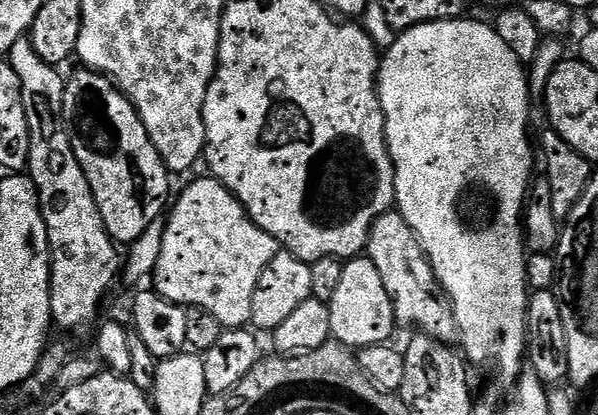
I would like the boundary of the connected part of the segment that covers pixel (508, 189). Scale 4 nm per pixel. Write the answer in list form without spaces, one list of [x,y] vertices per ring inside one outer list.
[[[450,19],[448,21],[428,21],[422,25],[416,25],[410,29],[397,33],[397,42],[389,49],[384,50],[383,56],[379,61],[377,70],[377,94],[381,100],[383,107],[383,115],[385,116],[385,142],[389,148],[389,154],[393,160],[395,167],[395,202],[396,212],[400,213],[401,218],[411,227],[411,231],[419,239],[419,243],[423,247],[423,251],[427,255],[427,259],[431,263],[431,267],[437,276],[437,282],[445,288],[445,294],[453,303],[453,317],[457,321],[457,327],[460,336],[465,336],[465,349],[463,348],[464,356],[467,358],[468,364],[473,365],[490,365],[497,372],[497,377],[501,381],[516,382],[523,368],[523,362],[527,357],[527,346],[525,343],[525,309],[529,305],[531,296],[530,290],[527,288],[525,280],[525,263],[527,260],[527,250],[523,240],[523,214],[525,212],[525,202],[527,194],[531,188],[531,178],[533,173],[533,153],[535,157],[535,149],[529,146],[529,101],[531,102],[531,94],[529,92],[529,79],[526,70],[523,68],[523,63],[515,55],[515,51],[511,51],[511,47],[507,47],[507,43],[503,43],[503,39],[499,39],[496,28],[492,24],[484,25],[481,21],[465,21],[466,19]]]

